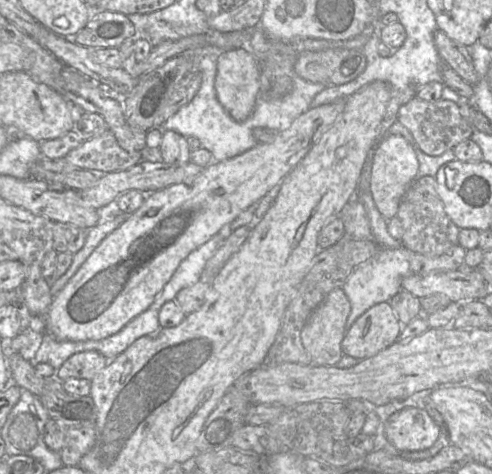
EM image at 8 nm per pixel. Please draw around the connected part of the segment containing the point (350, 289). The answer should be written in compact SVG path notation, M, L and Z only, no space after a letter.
M403 245L398 248L380 248L373 258L354 268L341 286L351 307L345 325L345 332L369 308L381 302L389 302L394 295L402 290L401 283L403 278L411 273L410 260L413 253L415 252L410 251Z

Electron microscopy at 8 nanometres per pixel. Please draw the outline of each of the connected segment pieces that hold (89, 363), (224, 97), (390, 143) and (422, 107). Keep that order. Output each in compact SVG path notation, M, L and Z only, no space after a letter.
M91 350L70 356L56 371L60 381L68 378L92 380L108 363L108 359L101 353Z
M233 48L220 54L214 87L219 103L235 121L243 122L249 118L261 88L260 64L249 48Z
M387 135L374 151L370 189L381 215L390 220L397 216L400 201L409 185L418 177L419 163L413 147L400 135Z
M414 96L398 111L398 121L412 134L418 147L429 156L440 156L469 139L473 127L460 114L456 103L440 98L437 101L424 101Z

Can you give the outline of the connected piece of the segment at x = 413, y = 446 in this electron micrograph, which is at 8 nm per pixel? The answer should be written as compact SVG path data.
M416 400L393 413L385 424L385 436L398 451L421 451L430 448L439 434L439 425L421 402Z

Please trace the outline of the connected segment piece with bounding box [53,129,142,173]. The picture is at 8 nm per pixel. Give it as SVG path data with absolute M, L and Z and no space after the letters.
M110 129L102 135L86 140L78 148L69 152L64 158L53 160L62 161L68 166L85 170L99 170L104 173L126 170L142 161L141 152L127 152L117 142Z

